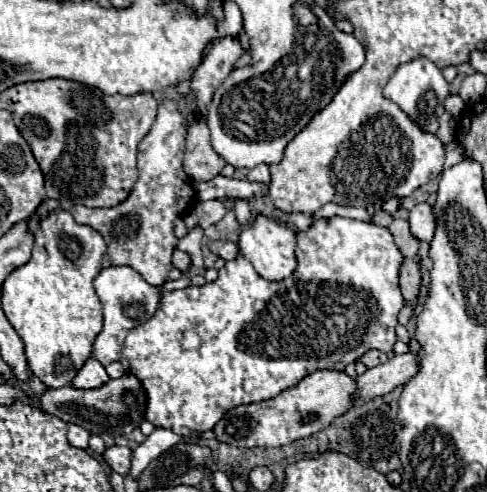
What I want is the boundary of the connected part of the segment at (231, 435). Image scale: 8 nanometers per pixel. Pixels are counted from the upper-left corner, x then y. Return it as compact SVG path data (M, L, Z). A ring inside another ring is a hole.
M319 370L303 380L299 380L293 388L283 390L271 400L237 406L229 410L213 428L213 434L219 442L253 448L253 446L283 446L293 440L311 436L331 424L333 418L345 414L351 408L351 394L355 390L353 378L345 372L335 370Z

